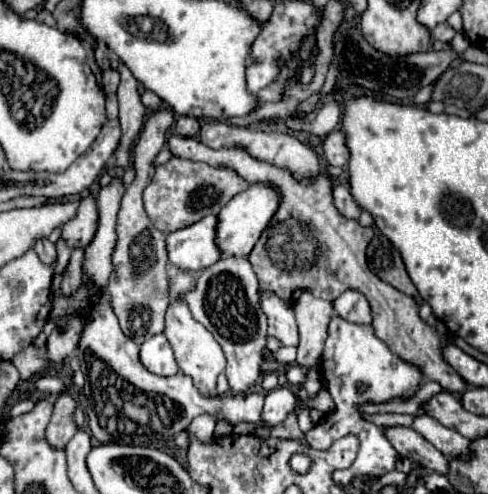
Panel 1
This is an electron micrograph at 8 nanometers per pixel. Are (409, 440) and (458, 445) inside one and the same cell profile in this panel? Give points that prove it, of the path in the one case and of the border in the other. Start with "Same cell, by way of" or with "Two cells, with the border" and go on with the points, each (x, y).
Two cells, with the border (412, 427), (416, 432), (422, 434), (432, 446), (435, 446), (440, 452), (449, 457)

